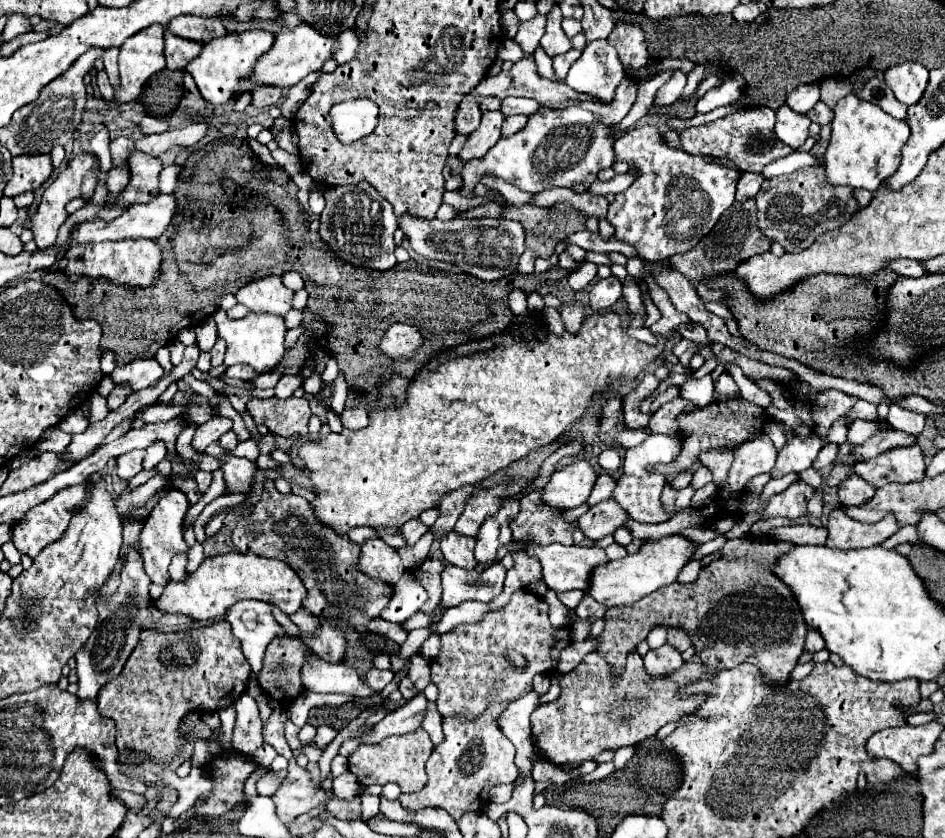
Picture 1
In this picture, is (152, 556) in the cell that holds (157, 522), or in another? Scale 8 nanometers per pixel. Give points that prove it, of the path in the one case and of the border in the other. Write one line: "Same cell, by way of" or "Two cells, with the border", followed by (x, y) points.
Same cell, by way of (160, 539)

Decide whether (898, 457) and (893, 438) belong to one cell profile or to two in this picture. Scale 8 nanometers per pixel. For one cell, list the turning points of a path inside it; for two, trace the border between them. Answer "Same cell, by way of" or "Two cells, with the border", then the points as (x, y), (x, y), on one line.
Two cells, with the border (851, 466), (856, 463), (867, 462), (867, 460), (876, 458), (879, 454), (888, 452), (893, 448), (911, 446), (911, 444), (917, 443)

